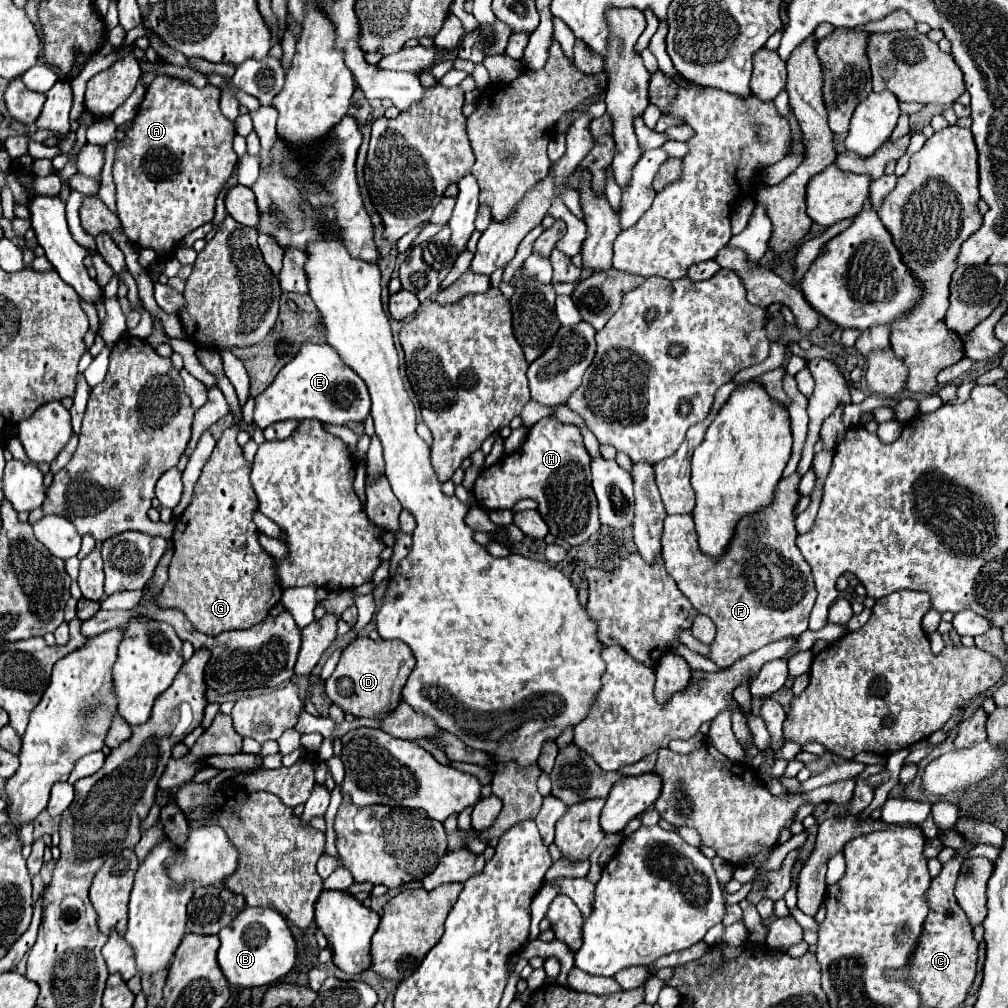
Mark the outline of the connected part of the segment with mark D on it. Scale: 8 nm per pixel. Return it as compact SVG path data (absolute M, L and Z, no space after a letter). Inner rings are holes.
M357 636L341 652L341 658L339 658L339 664L337 664L335 672L325 682L325 694L343 712L351 712L357 718L375 718L375 720L379 718L381 720L401 700L401 690L403 690L413 666L415 666L415 658L413 658L411 650L405 646L405 642L399 642L399 640L371 640L371 638Z

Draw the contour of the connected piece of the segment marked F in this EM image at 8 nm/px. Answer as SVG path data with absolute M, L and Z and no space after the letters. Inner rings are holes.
M799 472L779 480L775 502L771 502L767 510L759 510L759 514L739 520L731 546L723 558L707 558L707 554L699 550L691 514L667 516L665 520L661 540L665 568L693 608L715 622L717 636L715 642L709 644L709 660L719 668L731 666L735 660L773 640L799 636L807 630L817 592L811 568L795 544L799 534L793 510L801 498L799 482Z

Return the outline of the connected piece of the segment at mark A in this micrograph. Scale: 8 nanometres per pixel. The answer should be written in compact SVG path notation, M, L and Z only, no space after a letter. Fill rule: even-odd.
M157 74L147 88L133 124L125 130L125 138L115 146L113 180L117 186L117 214L123 232L137 246L157 250L159 258L171 254L191 230L213 220L215 202L237 164L237 154L231 146L235 126L221 114L219 96L221 90L213 84L195 88L181 78Z

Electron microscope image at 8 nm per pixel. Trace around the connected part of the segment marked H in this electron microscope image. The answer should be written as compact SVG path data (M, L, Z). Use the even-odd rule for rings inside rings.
M543 418L539 420L531 430L521 446L519 454L503 456L497 464L485 468L479 474L472 488L475 500L485 510L511 510L515 502L521 498L535 498L539 502L539 510L543 520L547 522L553 536L565 540L571 546L583 544L591 534L599 530L599 518L597 518L597 500L591 490L591 456L583 446L583 434L581 428L575 424L563 424L555 418Z

